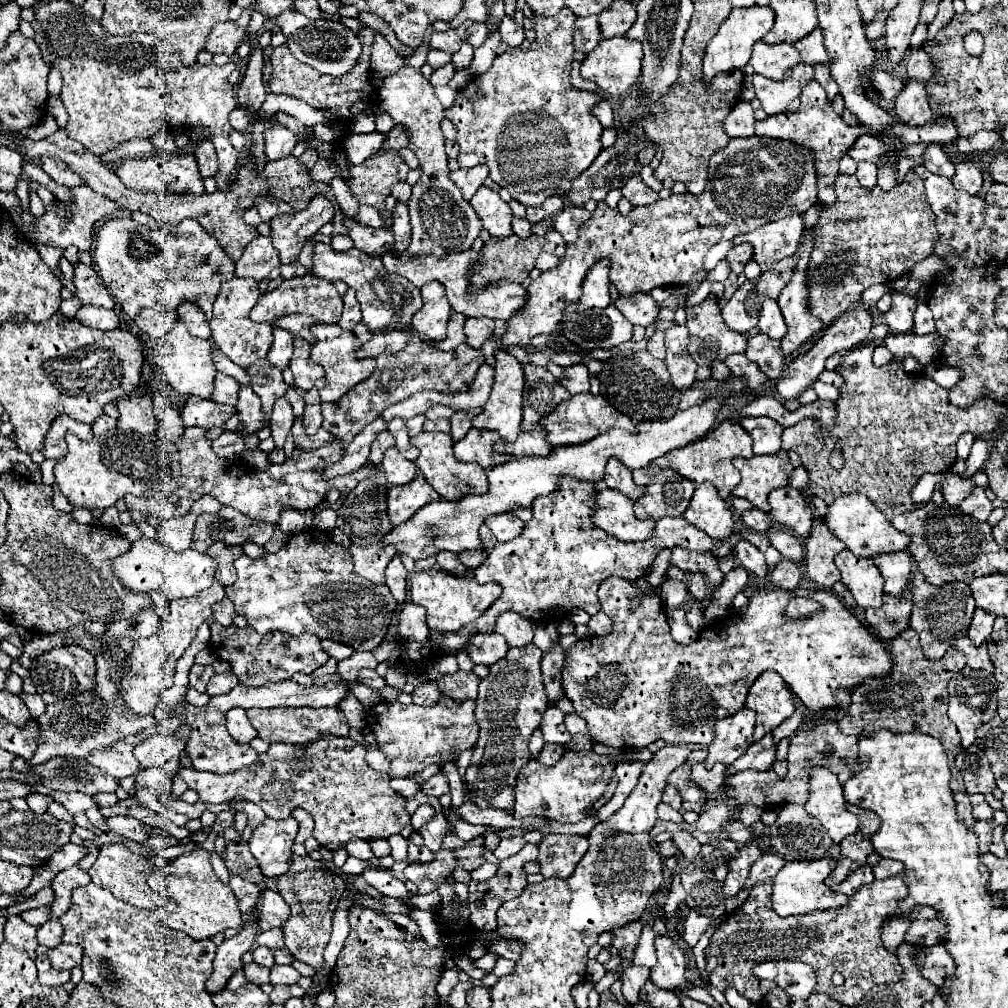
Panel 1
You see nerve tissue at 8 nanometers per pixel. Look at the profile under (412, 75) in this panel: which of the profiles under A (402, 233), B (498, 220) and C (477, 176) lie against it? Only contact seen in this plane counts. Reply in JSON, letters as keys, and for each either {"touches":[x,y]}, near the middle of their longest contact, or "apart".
{"A":{"touches":[411,230]},"B":{"touches":[476,214]},"C":{"touches":[458,187]}}

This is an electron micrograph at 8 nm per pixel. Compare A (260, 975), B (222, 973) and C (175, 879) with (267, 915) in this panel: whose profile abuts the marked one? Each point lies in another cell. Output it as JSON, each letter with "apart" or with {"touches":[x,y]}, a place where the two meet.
{"A":"apart","B":{"touches":[257,921]},"C":"apart"}

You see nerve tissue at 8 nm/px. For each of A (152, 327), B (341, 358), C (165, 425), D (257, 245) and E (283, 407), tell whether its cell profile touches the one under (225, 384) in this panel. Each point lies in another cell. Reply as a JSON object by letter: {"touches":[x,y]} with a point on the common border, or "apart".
{"A":"apart","B":"apart","C":"apart","D":"apart","E":"apart"}

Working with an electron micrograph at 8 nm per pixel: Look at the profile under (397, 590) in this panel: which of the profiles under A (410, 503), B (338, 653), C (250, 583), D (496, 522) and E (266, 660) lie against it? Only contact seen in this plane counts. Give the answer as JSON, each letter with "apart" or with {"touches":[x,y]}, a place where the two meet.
{"A":"apart","B":"apart","C":{"touches":[390,592]},"D":"apart","E":"apart"}

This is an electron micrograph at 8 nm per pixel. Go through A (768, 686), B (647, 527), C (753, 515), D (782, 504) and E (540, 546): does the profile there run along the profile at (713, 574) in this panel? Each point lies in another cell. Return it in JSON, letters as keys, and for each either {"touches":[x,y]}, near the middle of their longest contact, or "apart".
{"A":"apart","B":"apart","C":"apart","D":"apart","E":{"touches":[691,550]}}

